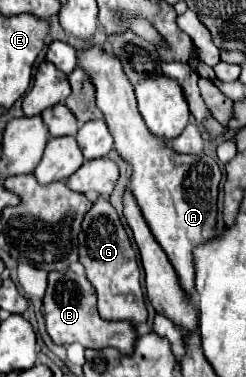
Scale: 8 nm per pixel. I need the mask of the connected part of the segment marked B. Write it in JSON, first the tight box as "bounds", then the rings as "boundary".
{"bounds":[44,272,136,354],"boundary":[[[50,272],[48,288],[44,294],[44,320],[46,332],[54,340],[54,344],[82,344],[84,348],[116,348],[122,354],[130,354],[134,350],[136,330],[130,322],[106,322],[100,320],[96,310],[96,292],[86,276],[78,276],[74,272]]]}

